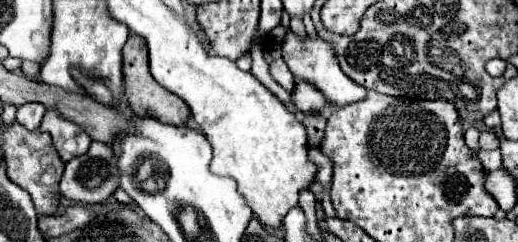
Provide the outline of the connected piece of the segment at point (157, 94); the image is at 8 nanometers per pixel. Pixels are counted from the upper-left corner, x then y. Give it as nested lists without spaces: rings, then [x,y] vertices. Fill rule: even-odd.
[[[134,35],[124,45],[124,91],[126,91],[126,97],[128,97],[128,103],[130,103],[132,111],[136,115],[152,115],[160,123],[168,123],[168,125],[174,125],[174,127],[182,127],[190,119],[188,105],[180,97],[172,95],[170,91],[166,91],[164,87],[160,87],[152,79],[152,75],[148,71],[146,43],[144,43],[144,39],[134,37]]]

